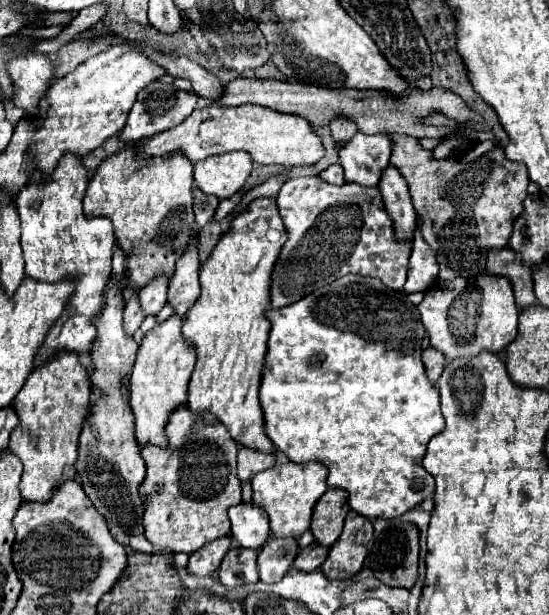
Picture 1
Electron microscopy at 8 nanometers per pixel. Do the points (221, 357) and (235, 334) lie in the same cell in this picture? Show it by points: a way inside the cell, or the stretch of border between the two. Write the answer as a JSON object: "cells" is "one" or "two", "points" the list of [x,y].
{"cells":"one","points":[[221,352]]}

